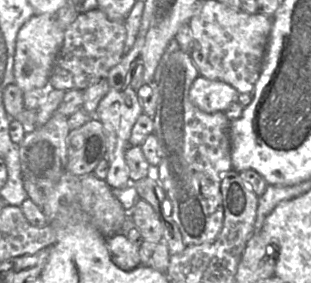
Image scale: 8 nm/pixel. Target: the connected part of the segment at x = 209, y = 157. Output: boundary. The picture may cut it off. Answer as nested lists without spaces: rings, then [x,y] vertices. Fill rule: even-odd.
[[[172,52],[164,64],[159,63],[154,84],[158,89],[154,134],[161,146],[161,161],[153,168],[172,205],[172,216],[186,245],[214,241],[224,220],[221,196],[223,175],[232,169],[231,121],[224,112],[205,113],[190,100],[190,88],[199,76],[190,54]]]

